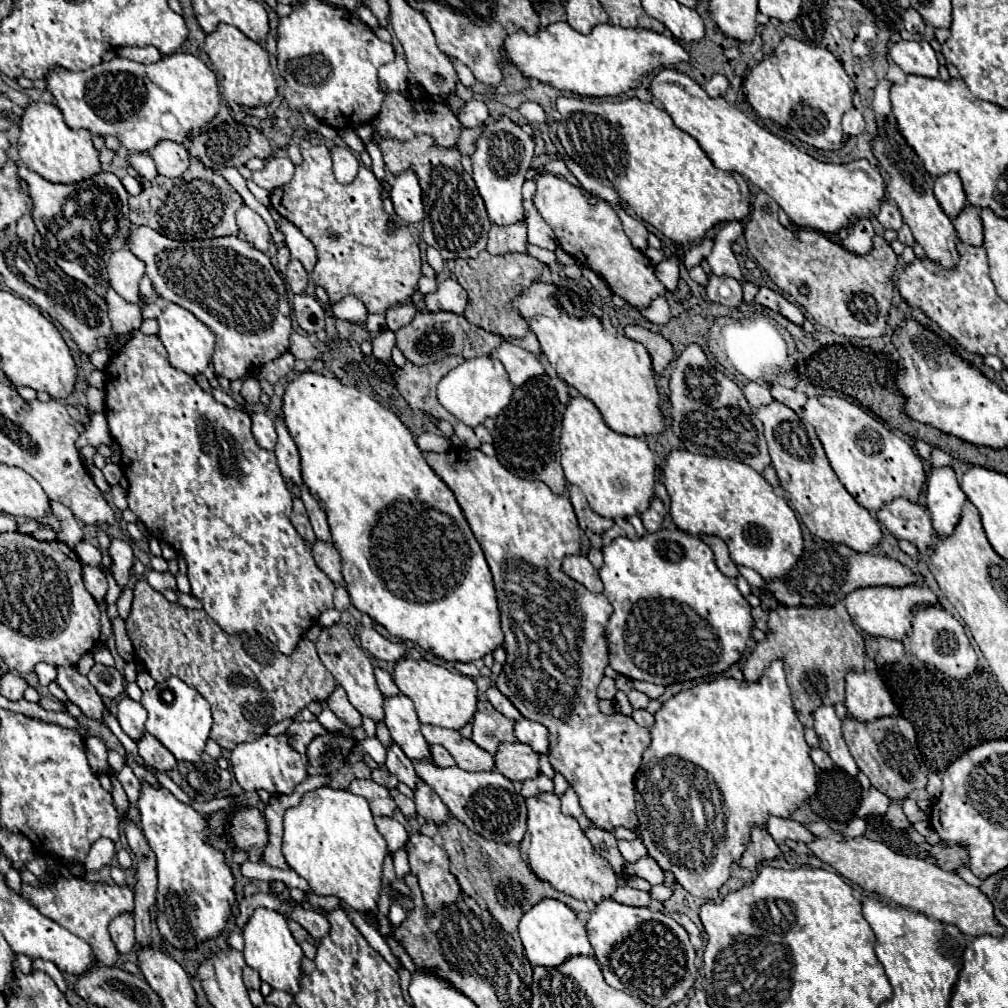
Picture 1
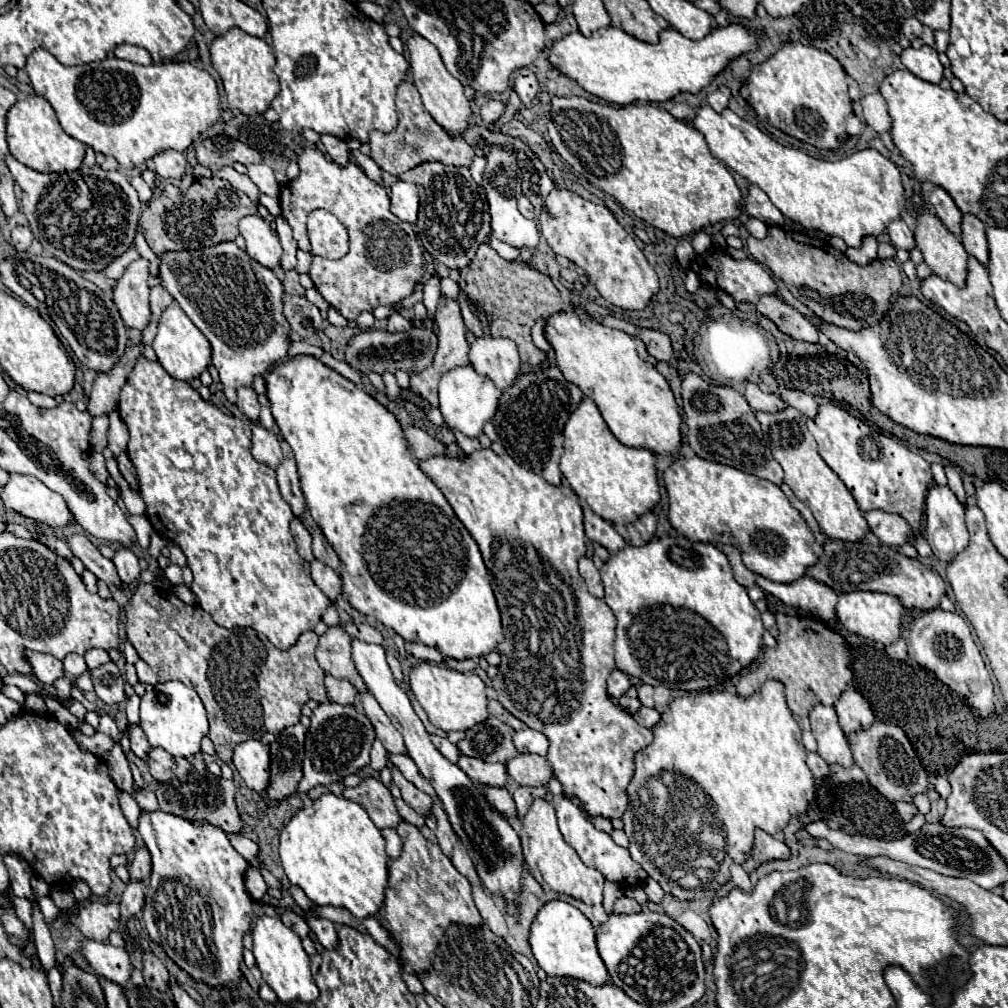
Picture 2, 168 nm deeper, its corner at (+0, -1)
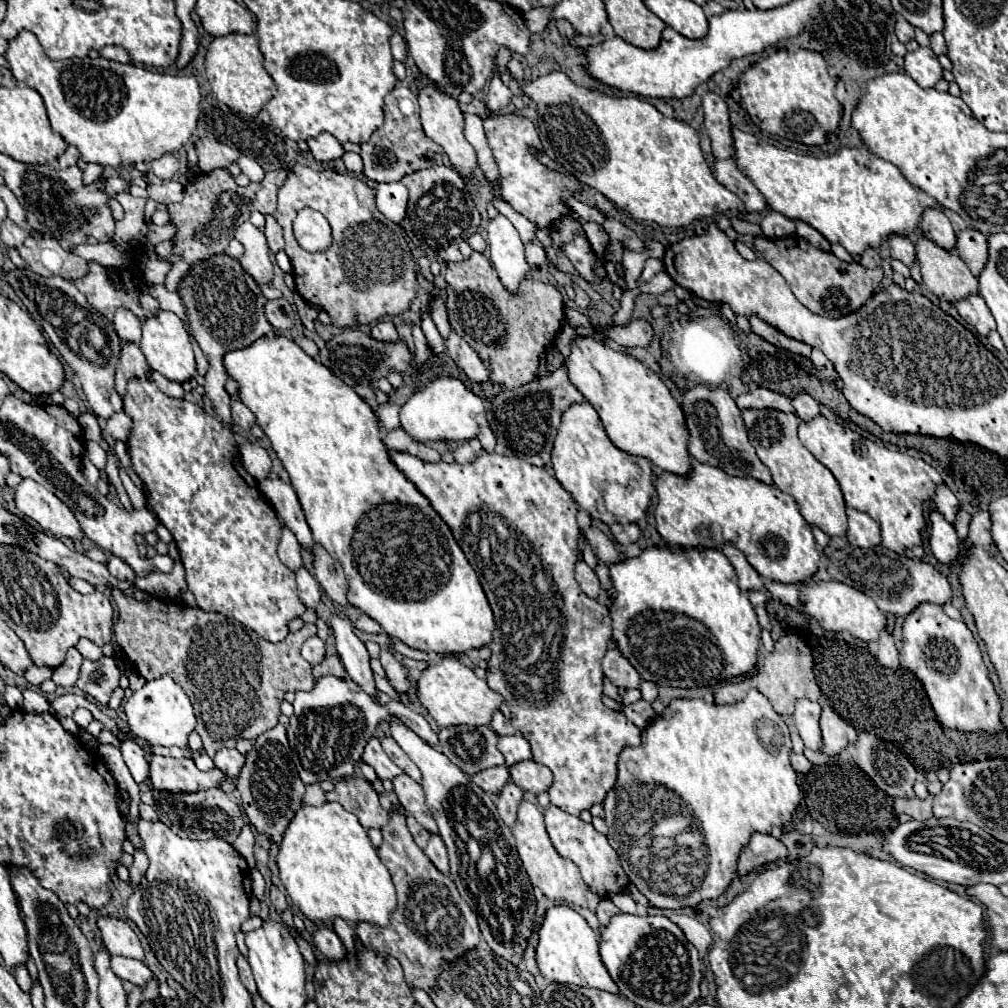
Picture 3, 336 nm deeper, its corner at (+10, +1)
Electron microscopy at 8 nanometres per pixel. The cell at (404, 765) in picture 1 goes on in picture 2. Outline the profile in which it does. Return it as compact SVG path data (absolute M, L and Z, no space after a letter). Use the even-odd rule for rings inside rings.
M395 765L391 767L391 773L393 773L393 783L401 789L403 801L405 801L407 805L411 805L417 813L429 815L429 809L431 809L431 805L433 805L433 799L427 797L427 793L419 791L415 785L411 785L411 783L399 773L399 769L397 769Z

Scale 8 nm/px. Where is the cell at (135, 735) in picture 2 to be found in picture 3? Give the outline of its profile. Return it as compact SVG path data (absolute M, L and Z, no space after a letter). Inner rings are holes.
M123 741L121 753L123 753L123 759L125 759L135 783L141 785L149 777L149 763L143 757L143 749L133 741Z

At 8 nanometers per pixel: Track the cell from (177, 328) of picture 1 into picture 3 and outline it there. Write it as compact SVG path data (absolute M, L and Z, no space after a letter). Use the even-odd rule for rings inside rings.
M159 311L153 319L147 319L143 323L143 337L139 343L147 363L151 365L153 371L161 373L163 377L183 383L189 381L195 375L195 357L193 357L193 347L189 341L189 335L183 327L183 321L171 313L171 311Z

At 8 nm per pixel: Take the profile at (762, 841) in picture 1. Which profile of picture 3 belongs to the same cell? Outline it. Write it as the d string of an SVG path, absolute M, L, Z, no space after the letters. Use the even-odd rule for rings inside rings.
M755 833L751 837L749 845L741 851L737 873L739 873L739 877L745 877L755 867L773 863L777 859L785 859L785 857L787 857L787 847L779 839L775 839L771 835Z

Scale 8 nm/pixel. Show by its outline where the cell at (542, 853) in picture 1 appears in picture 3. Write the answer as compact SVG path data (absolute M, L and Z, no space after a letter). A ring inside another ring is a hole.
M523 801L519 805L519 813L517 813L517 821L513 825L513 837L517 841L517 853L523 861L523 867L533 883L533 887L539 887L543 891L545 897L555 899L559 903L567 903L567 905L579 905L579 907L587 907L587 885L583 883L579 869L573 861L563 859L555 847L549 841L549 835L545 831L545 823L543 823L543 809Z

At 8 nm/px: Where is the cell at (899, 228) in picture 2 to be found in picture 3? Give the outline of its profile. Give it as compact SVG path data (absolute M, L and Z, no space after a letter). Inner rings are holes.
M893 235L889 237L889 245L891 245L891 257L903 261L907 267L911 267L911 263L915 263L915 249L909 237L903 235Z

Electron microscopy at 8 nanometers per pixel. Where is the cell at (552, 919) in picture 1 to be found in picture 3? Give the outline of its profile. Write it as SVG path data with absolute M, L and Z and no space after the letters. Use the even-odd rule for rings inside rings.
M569 905L551 907L545 913L543 925L539 929L539 945L537 945L537 965L541 973L555 983L579 985L579 987L595 987L601 991L609 991L613 995L621 995L619 987L611 979L599 955L599 935L587 925L587 921L573 911Z

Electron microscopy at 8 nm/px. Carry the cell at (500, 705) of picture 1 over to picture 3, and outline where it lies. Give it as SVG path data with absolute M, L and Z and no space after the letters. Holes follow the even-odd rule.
M497 711L495 715L493 715L493 721L491 721L491 725L489 725L497 735L517 735L517 729L509 723L509 719L501 713L501 711Z

